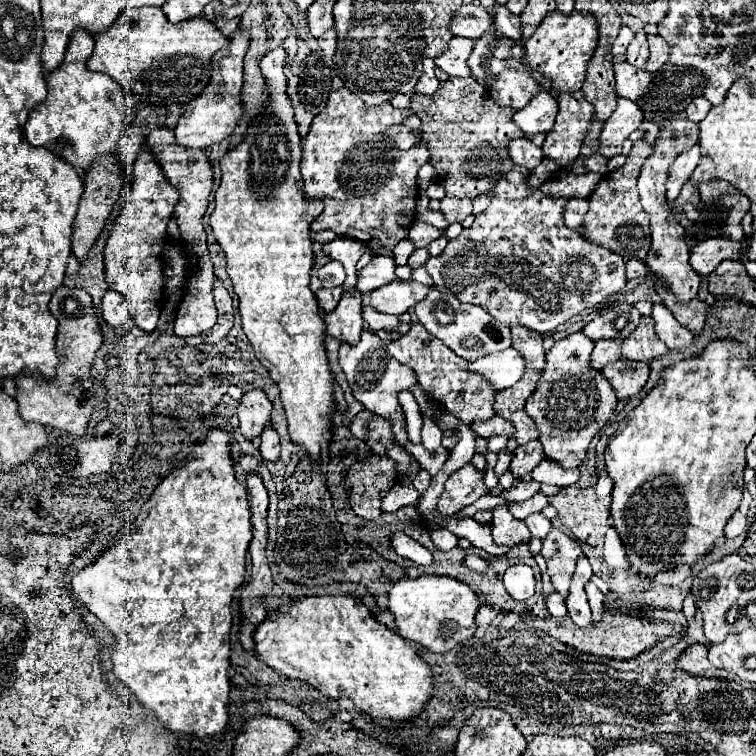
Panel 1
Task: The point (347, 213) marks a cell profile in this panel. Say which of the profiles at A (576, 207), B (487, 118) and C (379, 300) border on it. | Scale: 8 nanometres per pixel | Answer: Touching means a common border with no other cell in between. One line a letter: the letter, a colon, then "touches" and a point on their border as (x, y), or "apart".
A: apart
B: touches (427, 148)
C: apart

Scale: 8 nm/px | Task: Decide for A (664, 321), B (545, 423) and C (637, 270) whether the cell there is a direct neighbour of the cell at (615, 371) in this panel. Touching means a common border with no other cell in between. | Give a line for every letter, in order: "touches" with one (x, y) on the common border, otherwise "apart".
A: apart
B: touches (610, 384)
C: apart

